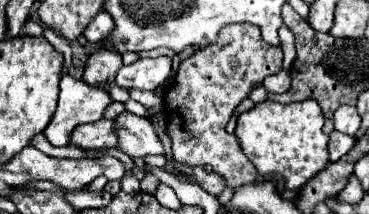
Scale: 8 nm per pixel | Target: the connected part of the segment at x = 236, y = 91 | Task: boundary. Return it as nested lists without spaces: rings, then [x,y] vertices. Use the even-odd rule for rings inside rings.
[[[231,24],[219,32],[219,40],[203,52],[195,52],[181,62],[171,88],[165,94],[165,114],[169,118],[167,134],[173,142],[173,156],[181,164],[203,166],[225,176],[227,186],[239,188],[259,178],[255,166],[245,156],[235,136],[229,136],[225,126],[233,116],[235,106],[247,98],[255,84],[277,74],[283,64],[283,50],[267,44],[259,36],[259,28],[251,24]]]

